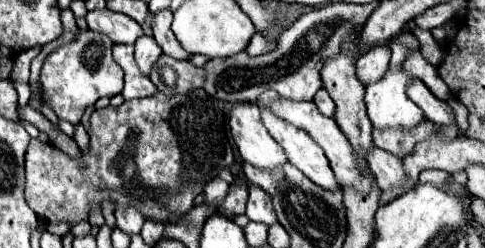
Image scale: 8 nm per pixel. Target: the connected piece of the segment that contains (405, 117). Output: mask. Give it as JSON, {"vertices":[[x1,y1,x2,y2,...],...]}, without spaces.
{"vertices":[[400,65,396,71,388,71,380,81,366,87,366,107,374,127,414,127,424,119,424,113,406,95,414,79]]}

